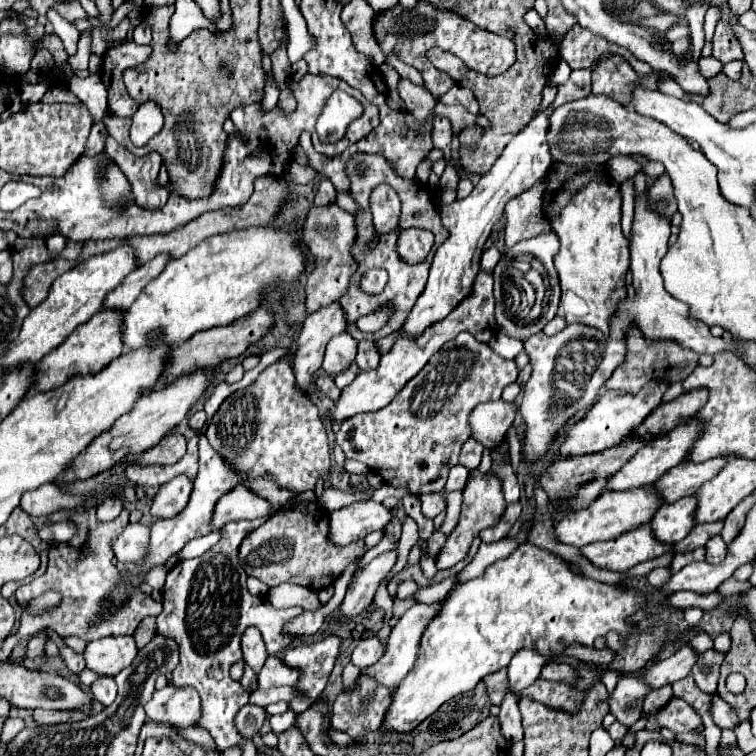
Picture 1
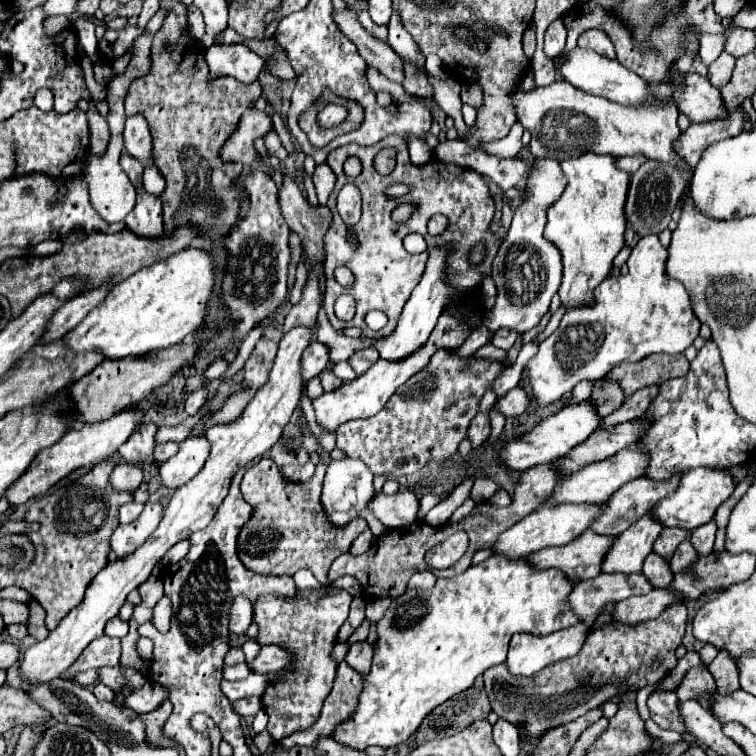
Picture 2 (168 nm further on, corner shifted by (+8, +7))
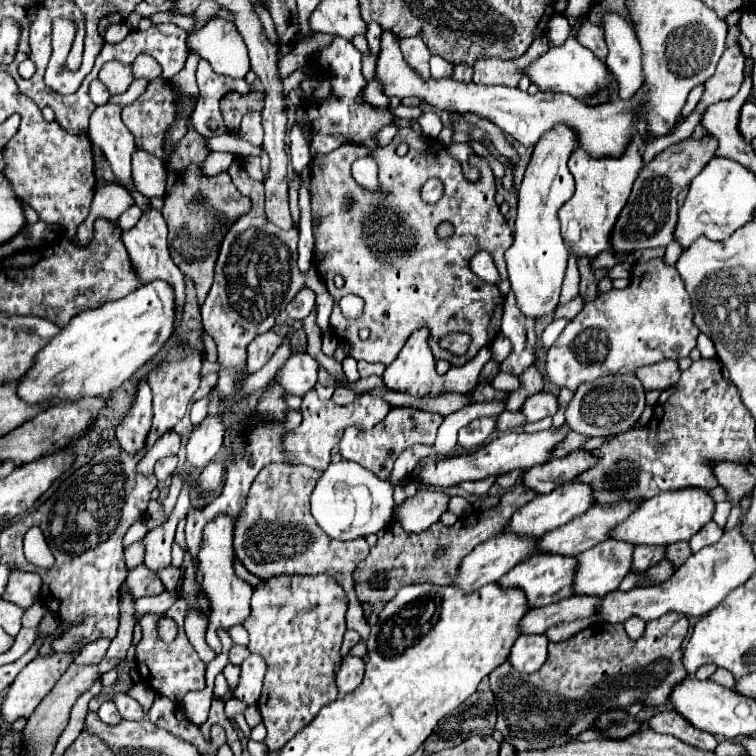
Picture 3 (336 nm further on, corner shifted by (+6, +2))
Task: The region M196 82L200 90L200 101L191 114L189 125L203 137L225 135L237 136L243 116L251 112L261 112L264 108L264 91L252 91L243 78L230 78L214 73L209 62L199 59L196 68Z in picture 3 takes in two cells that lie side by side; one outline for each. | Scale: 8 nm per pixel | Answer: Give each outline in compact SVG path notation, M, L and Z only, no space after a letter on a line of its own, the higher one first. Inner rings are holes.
M199 59L196 68L196 82L200 90L200 101L196 111L191 114L189 125L203 137L227 134L228 129L221 113L221 99L231 92L250 94L252 87L243 78L214 73L209 62L203 59Z
M251 91L247 95L231 92L221 99L220 107L228 133L237 136L245 114L263 111L264 91Z

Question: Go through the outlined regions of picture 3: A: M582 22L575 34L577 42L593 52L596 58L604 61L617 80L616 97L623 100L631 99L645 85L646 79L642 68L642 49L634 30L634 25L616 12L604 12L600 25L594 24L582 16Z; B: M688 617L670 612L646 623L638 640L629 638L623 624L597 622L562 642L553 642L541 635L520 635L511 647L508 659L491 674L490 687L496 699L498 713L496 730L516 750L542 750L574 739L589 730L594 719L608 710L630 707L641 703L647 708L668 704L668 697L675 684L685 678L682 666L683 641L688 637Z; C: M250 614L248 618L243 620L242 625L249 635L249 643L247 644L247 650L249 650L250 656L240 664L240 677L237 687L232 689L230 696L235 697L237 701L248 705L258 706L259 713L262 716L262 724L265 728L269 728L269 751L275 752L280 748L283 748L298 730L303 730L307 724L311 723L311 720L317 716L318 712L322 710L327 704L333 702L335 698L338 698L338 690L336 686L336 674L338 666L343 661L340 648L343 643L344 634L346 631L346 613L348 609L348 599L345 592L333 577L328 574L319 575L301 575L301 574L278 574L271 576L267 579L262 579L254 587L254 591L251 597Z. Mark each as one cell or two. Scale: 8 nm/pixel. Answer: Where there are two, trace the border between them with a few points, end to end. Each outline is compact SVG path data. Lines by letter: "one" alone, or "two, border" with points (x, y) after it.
A: two, border (600, 24), (607, 49), (604, 61)
B: two, border (550, 641), (547, 644), (544, 661), (530, 673), (519, 671), (508, 659)
C: two, border (250, 653), (256, 653), (265, 663), (260, 695), (257, 698), (256, 704)

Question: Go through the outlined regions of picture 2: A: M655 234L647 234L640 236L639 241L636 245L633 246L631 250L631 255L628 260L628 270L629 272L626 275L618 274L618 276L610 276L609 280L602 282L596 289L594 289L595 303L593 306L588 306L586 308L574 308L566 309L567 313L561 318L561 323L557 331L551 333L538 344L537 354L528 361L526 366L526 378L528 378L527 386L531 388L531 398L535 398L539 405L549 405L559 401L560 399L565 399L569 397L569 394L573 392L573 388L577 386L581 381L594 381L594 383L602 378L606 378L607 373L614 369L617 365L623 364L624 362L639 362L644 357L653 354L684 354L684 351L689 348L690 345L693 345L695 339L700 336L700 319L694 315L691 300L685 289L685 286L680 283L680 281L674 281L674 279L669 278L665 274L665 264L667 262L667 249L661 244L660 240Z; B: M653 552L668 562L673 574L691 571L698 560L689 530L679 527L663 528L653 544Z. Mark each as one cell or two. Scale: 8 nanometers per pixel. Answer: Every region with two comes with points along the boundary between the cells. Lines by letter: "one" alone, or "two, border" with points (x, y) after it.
A: one
B: two, border (689, 538), (685, 539), (675, 549), (669, 562)

